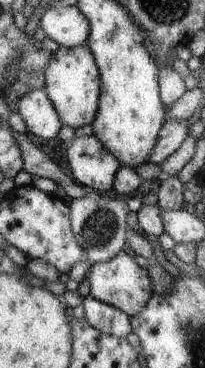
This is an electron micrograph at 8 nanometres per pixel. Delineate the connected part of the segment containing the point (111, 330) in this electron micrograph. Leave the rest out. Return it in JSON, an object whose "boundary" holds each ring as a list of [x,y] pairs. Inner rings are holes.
{"boundary":[[[88,295],[83,297],[82,308],[85,312],[85,321],[104,335],[127,337],[133,332],[130,317],[115,306]]]}

